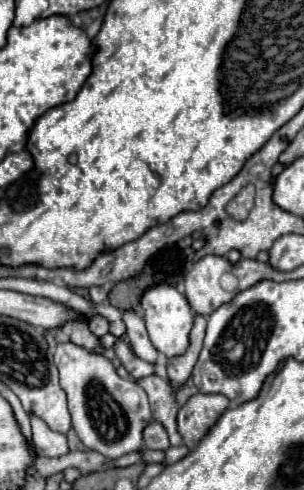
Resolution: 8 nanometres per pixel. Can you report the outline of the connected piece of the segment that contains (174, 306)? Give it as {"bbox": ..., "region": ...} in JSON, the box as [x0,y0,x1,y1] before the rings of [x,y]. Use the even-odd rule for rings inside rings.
{"bbox":[142,283,194,359],"region":[[[162,283],[162,285],[148,289],[142,295],[142,307],[144,307],[144,321],[146,321],[146,329],[148,329],[152,345],[160,353],[164,353],[168,359],[172,359],[172,355],[180,355],[180,351],[184,351],[184,347],[188,347],[188,335],[190,335],[192,323],[194,323],[194,311],[188,305],[186,297],[182,297],[176,291],[176,287]]]}

